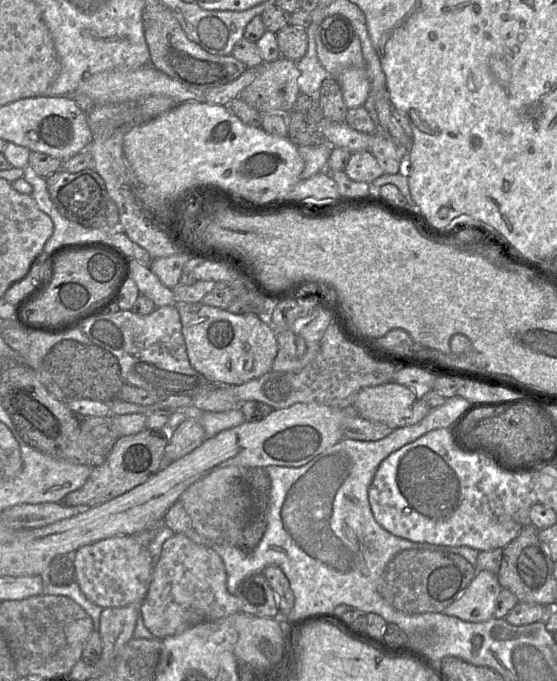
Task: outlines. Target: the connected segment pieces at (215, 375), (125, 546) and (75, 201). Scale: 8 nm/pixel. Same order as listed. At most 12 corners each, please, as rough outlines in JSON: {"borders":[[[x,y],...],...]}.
{"borders":[[[180,303],[189,362],[210,383],[272,371],[275,330],[255,313]],[[134,535],[82,546],[81,591],[103,609],[140,604],[155,562]],[[94,169],[58,170],[50,198],[70,221],[112,228],[119,211]]]}

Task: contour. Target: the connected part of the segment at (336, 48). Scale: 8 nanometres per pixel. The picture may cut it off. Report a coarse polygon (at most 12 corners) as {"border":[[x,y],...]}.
{"border":[[339,14],[319,26],[323,45],[332,53],[346,50],[355,37]]}

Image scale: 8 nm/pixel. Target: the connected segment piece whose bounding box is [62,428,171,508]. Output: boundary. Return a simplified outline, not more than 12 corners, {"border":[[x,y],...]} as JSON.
{"border":[[166,429],[120,437],[62,503],[90,508],[163,467]]}

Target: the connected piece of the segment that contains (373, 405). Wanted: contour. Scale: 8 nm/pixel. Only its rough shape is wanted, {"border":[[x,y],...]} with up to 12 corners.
{"border":[[394,382],[363,388],[353,406],[392,429],[414,425],[431,410]]}

